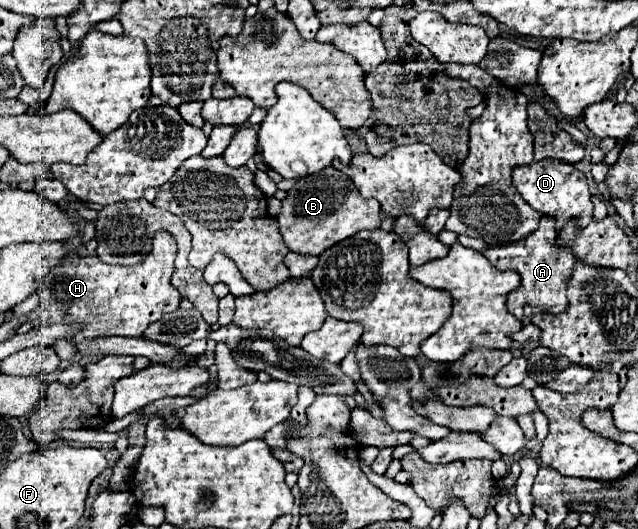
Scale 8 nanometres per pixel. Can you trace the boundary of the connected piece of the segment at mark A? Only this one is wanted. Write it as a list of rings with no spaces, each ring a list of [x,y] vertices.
[[[544,216],[540,220],[540,226],[536,232],[532,232],[528,238],[520,240],[518,244],[512,244],[510,248],[482,248],[482,240],[478,238],[470,238],[470,236],[458,236],[458,240],[464,246],[470,246],[472,250],[478,250],[482,254],[486,254],[490,258],[490,262],[498,268],[498,270],[514,270],[520,274],[522,284],[520,288],[516,288],[514,292],[508,294],[506,300],[506,308],[512,316],[516,316],[518,320],[524,320],[524,306],[532,306],[534,312],[550,312],[554,316],[566,312],[568,308],[568,298],[566,298],[566,286],[568,280],[572,278],[572,270],[574,270],[574,256],[570,256],[570,250],[562,248],[556,244],[558,232],[554,228],[554,220],[550,220],[548,216]]]

